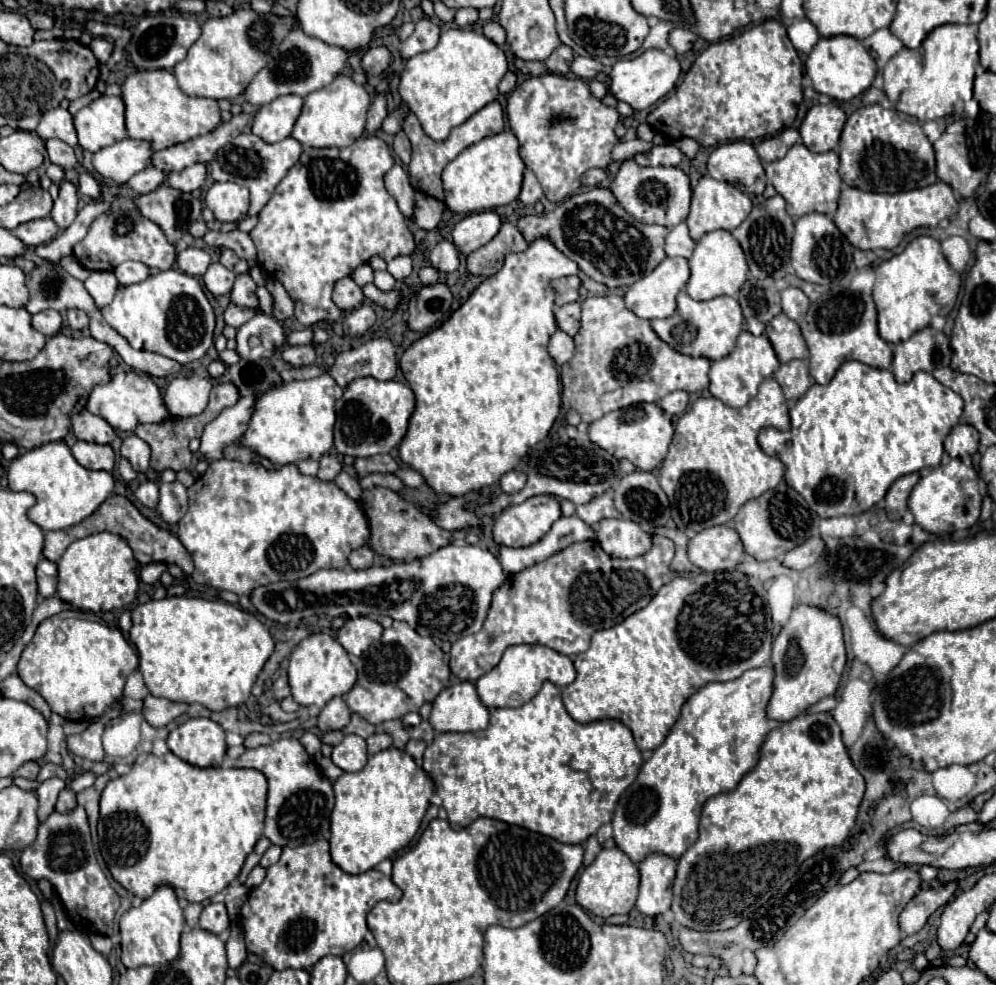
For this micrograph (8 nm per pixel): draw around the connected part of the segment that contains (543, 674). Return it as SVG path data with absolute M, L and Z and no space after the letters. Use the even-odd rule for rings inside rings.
M514 645L504 651L502 661L490 673L482 675L476 681L476 689L482 703L488 709L520 707L528 703L540 691L544 681L552 681L554 685L562 687L562 685L572 683L574 677L576 677L576 671L570 657L560 655L554 649L544 647L544 645Z

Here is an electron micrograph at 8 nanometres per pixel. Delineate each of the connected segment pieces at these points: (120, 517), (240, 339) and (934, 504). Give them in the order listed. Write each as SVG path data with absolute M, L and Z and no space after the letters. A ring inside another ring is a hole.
M110 495L100 507L98 511L94 511L94 515L90 515L88 519L84 519L82 523L78 525L72 525L68 529L60 529L60 531L48 531L46 533L46 543L44 543L44 557L50 559L50 561L58 561L64 553L64 549L76 541L76 539L82 539L82 537L88 537L92 533L102 533L102 531L110 531L110 533L118 533L122 537L128 539L132 551L134 551L134 557L140 565L148 565L148 563L174 563L178 565L186 575L192 575L194 571L194 563L188 555L188 551L182 547L180 539L174 537L170 531L166 529L160 529L158 525L154 525L150 519L146 519L130 499L126 499L124 495Z
M258 313L238 329L236 351L246 361L270 359L274 355L274 349L282 345L284 337L286 335L280 321L268 317L266 313Z
M952 459L948 465L932 469L918 481L908 499L908 507L914 513L916 523L934 535L950 534L972 527L980 519L980 501L976 501L978 493L976 481L978 481L976 471L964 465L960 459Z

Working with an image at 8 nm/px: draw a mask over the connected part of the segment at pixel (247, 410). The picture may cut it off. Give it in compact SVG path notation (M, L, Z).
M252 393L248 397L240 397L240 401L234 407L228 407L222 411L212 423L206 425L200 441L200 453L210 459L220 459L220 447L230 445L238 435L242 435L248 427L250 415L254 413L254 403L258 399L258 393Z

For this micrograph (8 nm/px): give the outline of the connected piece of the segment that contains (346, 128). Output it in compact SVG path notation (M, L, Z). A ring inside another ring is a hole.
M338 75L322 91L312 91L304 99L302 113L294 125L292 137L304 147L348 147L354 139L362 137L366 125L366 111L370 105L370 95L358 83L346 75Z

